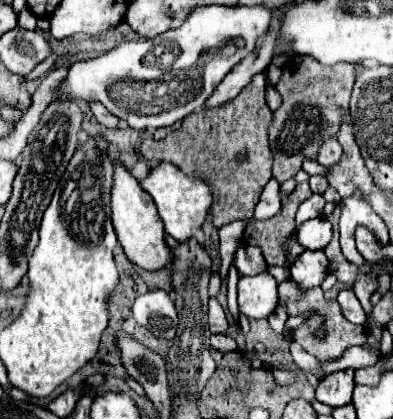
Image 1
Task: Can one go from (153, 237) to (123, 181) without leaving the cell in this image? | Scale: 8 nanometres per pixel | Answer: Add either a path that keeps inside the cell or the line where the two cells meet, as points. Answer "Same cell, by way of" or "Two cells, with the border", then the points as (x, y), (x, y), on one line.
Same cell, by way of (132, 215)

